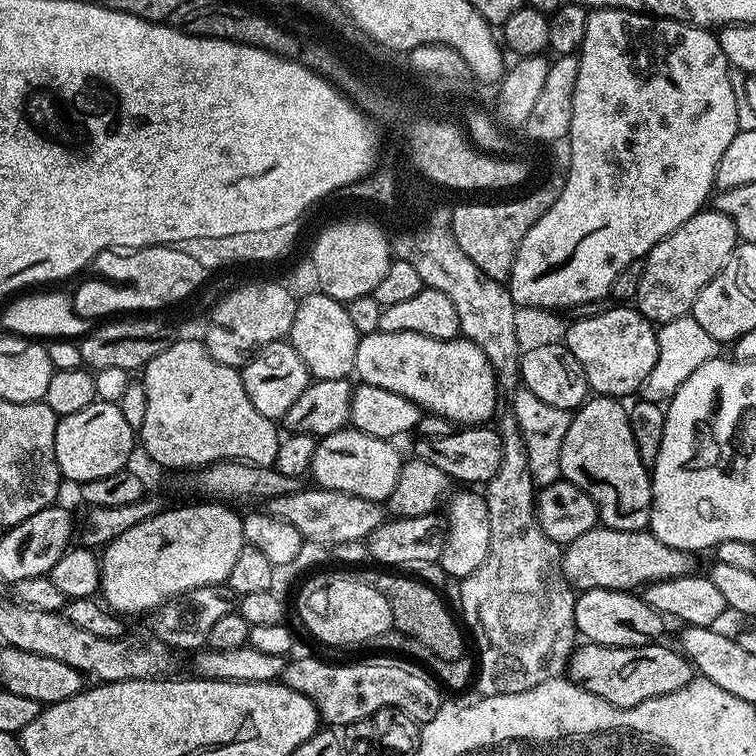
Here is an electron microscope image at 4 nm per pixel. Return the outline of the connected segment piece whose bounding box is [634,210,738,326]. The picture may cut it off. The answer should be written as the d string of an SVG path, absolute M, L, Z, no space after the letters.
M715 210L696 212L648 251L635 307L656 326L689 315L698 294L723 270L737 243L736 223L731 217Z

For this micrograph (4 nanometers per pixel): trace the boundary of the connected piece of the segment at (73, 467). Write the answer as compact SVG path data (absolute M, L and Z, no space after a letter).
M97 400L86 410L78 410L78 414L59 417L56 422L56 465L65 481L76 480L77 485L125 471L132 447L137 444L134 429L122 418L119 404L105 400Z

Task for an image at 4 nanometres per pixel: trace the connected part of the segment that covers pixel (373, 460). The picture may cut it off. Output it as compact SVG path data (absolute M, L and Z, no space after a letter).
M340 429L317 441L309 461L310 474L312 472L321 489L346 492L381 503L387 501L401 476L404 458L394 447L391 441L376 439L362 431Z

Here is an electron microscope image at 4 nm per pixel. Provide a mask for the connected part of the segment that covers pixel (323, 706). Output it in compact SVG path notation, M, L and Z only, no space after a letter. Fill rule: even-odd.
M304 656L300 664L289 659L289 673L300 668L298 687L303 696L309 696L321 713L329 712L344 726L358 720L368 720L383 708L408 708L407 715L417 722L431 722L441 715L440 703L445 693L427 667L408 658L392 658L389 664L348 664L330 666L324 660ZM441 692L441 693L440 693Z

